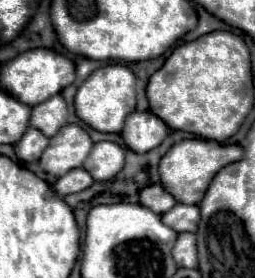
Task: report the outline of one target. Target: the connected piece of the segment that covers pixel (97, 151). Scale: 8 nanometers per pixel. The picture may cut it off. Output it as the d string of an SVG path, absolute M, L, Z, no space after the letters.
M97 142L93 144L91 154L87 156L85 170L95 178L97 182L107 182L115 178L115 174L125 164L125 150L115 142Z

